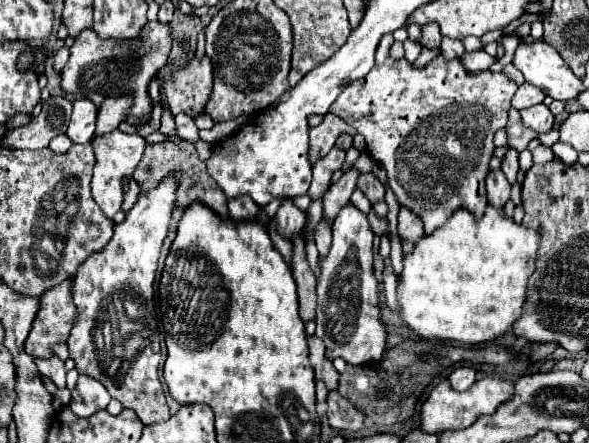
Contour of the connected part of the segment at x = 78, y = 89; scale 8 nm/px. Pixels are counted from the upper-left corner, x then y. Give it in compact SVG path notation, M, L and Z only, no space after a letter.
M148 22L140 38L136 40L102 40L96 38L94 30L82 30L80 38L74 40L70 48L70 58L66 66L62 68L62 80L60 88L66 94L76 94L82 98L92 100L96 106L106 96L116 96L116 94L132 94L134 96L134 106L132 106L132 116L144 118L150 114L150 96L146 92L150 78L166 64L168 52L170 52L170 26L160 24L160 22Z

